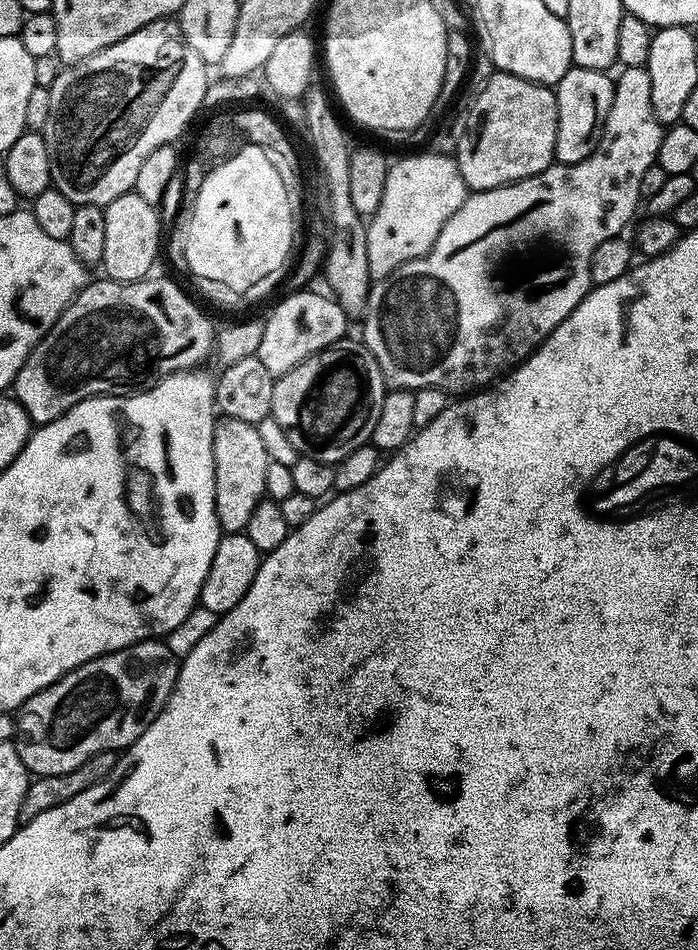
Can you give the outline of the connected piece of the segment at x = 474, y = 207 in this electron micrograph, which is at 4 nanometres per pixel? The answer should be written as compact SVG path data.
M647 67L624 68L621 73L621 76L617 75L614 80L616 89L610 102L610 114L606 114L606 126L602 130L602 138L594 154L590 154L590 158L577 164L553 162L546 170L525 180L516 180L512 184L503 184L501 188L491 188L485 192L473 191L462 202L462 206L454 210L454 218L450 218L450 222L442 226L442 234L438 234L434 246L425 256L406 262L384 280L375 281L368 289L368 306L362 313L362 321L364 320L362 343L372 351L385 381L393 389L437 388L449 394L455 392L471 394L483 389L521 364L572 313L574 306L578 306L578 302L588 297L594 287L590 278L590 254L594 254L594 250L598 250L599 244L606 242L606 238L621 235L625 231L623 228L631 222L636 207L639 204L641 207L642 174L646 174L646 170L650 170L650 166L656 163L658 146L662 146L664 137L665 125L661 124L654 114L654 102L650 102L650 74Z

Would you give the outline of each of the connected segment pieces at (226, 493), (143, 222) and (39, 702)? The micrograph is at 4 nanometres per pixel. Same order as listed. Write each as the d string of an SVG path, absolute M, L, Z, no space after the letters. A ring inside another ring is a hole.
M224 416L217 419L214 430L214 506L216 517L220 523L221 533L243 532L250 522L250 516L254 514L254 508L258 502L265 499L266 490L266 466L269 458L266 454L266 446L262 446L262 438L258 434L256 425L250 422L242 422L242 418L230 418Z
M137 192L122 194L114 202L103 207L106 218L106 239L102 245L102 258L99 267L104 268L103 275L109 280L129 284L145 279L156 264L156 255L160 252L160 216L157 205L144 201Z
M153 638L151 640L139 640L136 644L131 644L128 648L123 648L117 652L111 652L105 656L94 658L90 662L86 662L82 666L78 666L72 672L66 673L60 680L55 680L50 686L46 686L38 694L34 694L22 707L15 713L16 718L16 734L14 743L18 750L18 758L22 758L22 762L28 767L29 773L33 777L37 776L53 776L54 774L70 774L70 770L74 770L78 766L82 766L82 762L86 762L90 758L94 758L94 754L99 752L110 752L113 750L123 750L130 747L140 735L148 729L150 722L154 722L154 718L164 709L164 703L170 698L173 686L176 685L176 676L180 673L180 660L170 650L170 646L163 639Z

